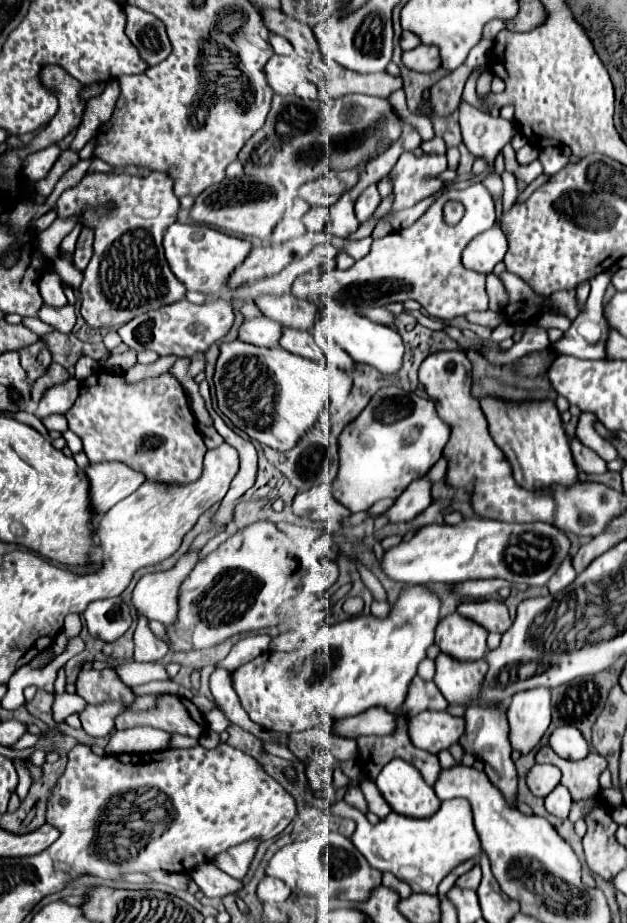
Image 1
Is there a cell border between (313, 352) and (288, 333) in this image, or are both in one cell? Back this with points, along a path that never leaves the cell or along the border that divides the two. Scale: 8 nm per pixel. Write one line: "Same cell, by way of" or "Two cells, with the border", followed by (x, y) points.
Same cell, by way of (306, 351)

